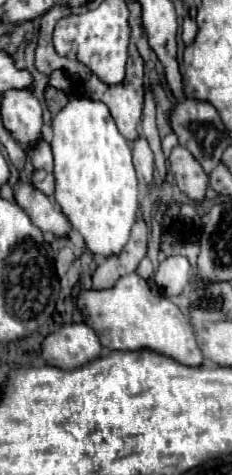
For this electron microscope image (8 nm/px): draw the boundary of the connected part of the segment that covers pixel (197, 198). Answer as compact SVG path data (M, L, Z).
M177 145L169 155L169 171L175 177L177 187L197 205L203 203L209 185L209 175L203 171L199 161L191 157L187 149Z

